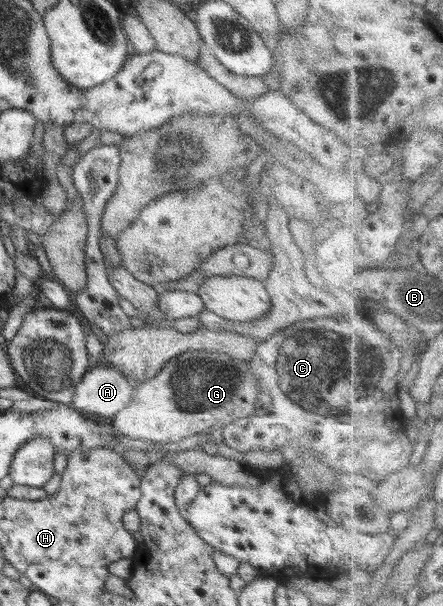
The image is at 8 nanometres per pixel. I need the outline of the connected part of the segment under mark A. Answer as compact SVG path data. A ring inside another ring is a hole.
M92 365L77 383L70 405L83 413L112 419L131 403L133 392L133 384L119 370Z

